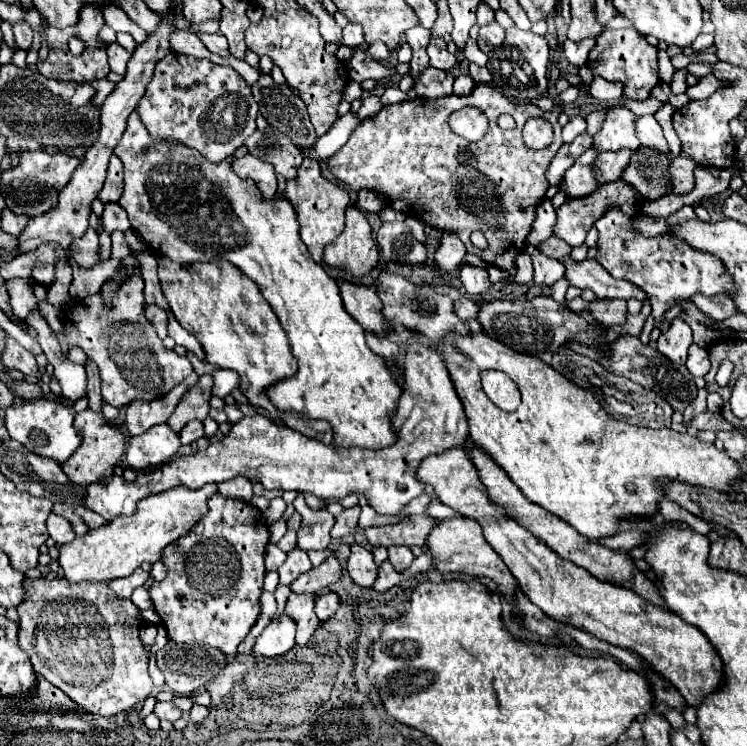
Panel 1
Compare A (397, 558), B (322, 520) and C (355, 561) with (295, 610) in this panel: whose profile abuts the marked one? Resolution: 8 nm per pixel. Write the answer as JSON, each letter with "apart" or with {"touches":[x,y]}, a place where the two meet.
{"A":"apart","B":"apart","C":"apart"}

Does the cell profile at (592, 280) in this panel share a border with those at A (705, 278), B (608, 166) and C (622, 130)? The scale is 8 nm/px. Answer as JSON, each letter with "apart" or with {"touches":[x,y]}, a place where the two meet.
{"A":{"touches":[621,279]},"B":"apart","C":"apart"}

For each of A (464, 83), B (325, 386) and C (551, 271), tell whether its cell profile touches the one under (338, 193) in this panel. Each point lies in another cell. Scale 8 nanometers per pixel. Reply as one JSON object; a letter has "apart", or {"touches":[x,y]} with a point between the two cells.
{"A":"apart","B":{"touches":[299,230]},"C":"apart"}

